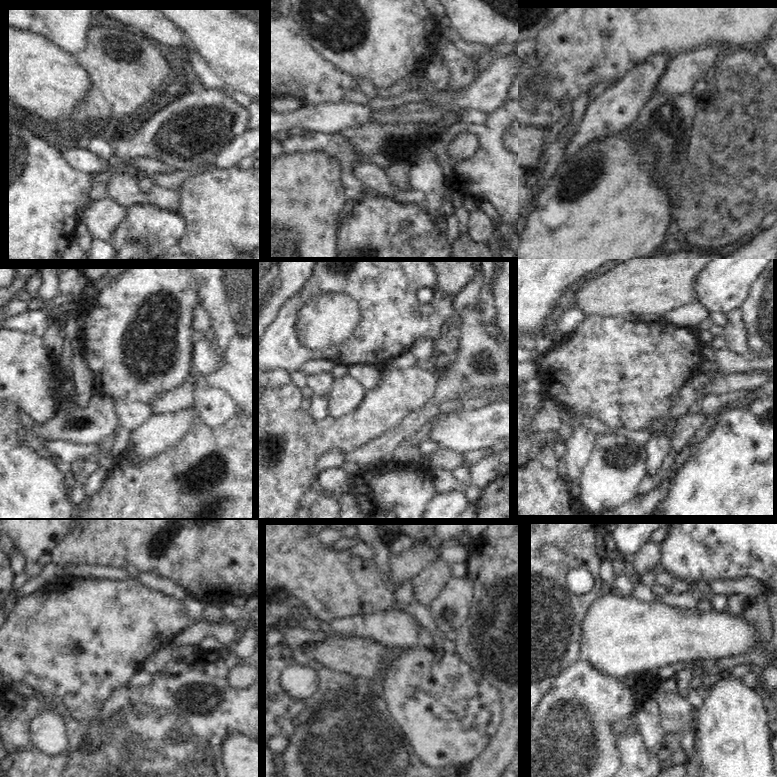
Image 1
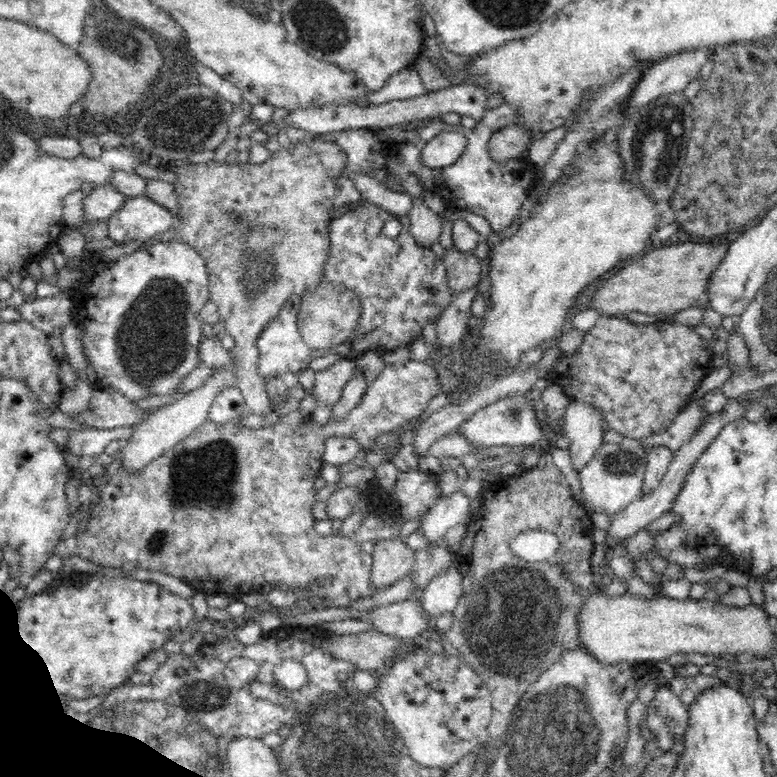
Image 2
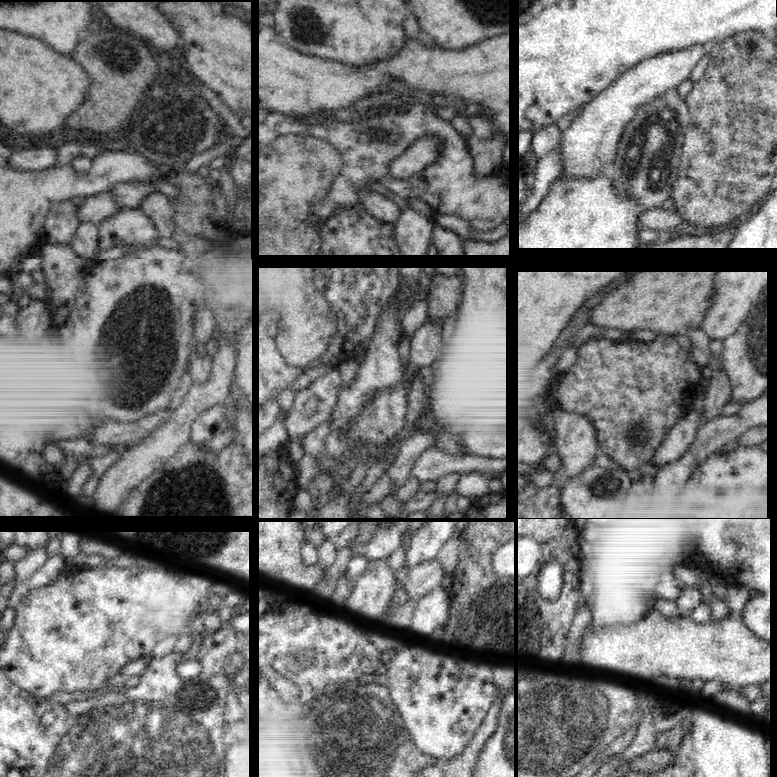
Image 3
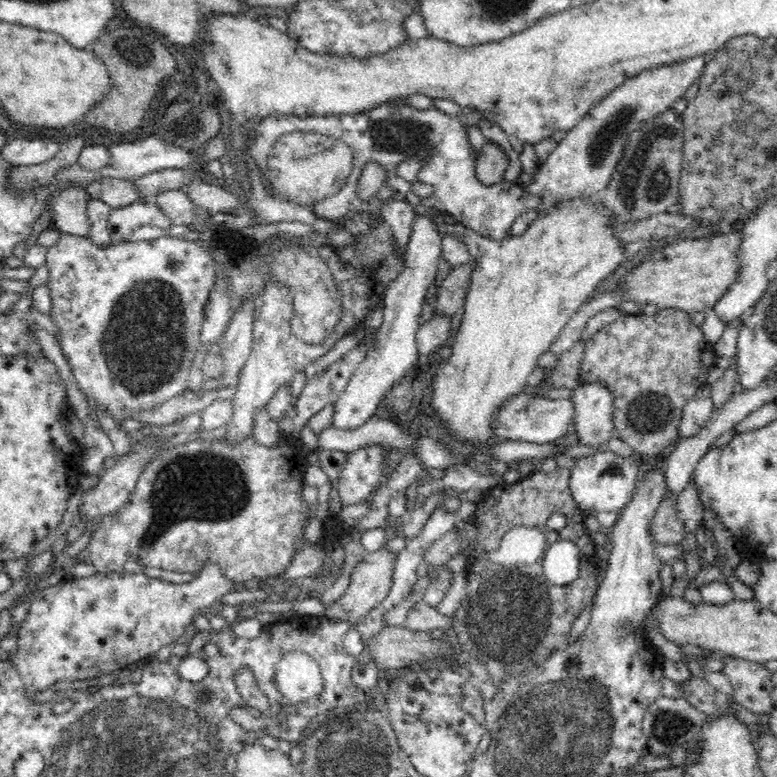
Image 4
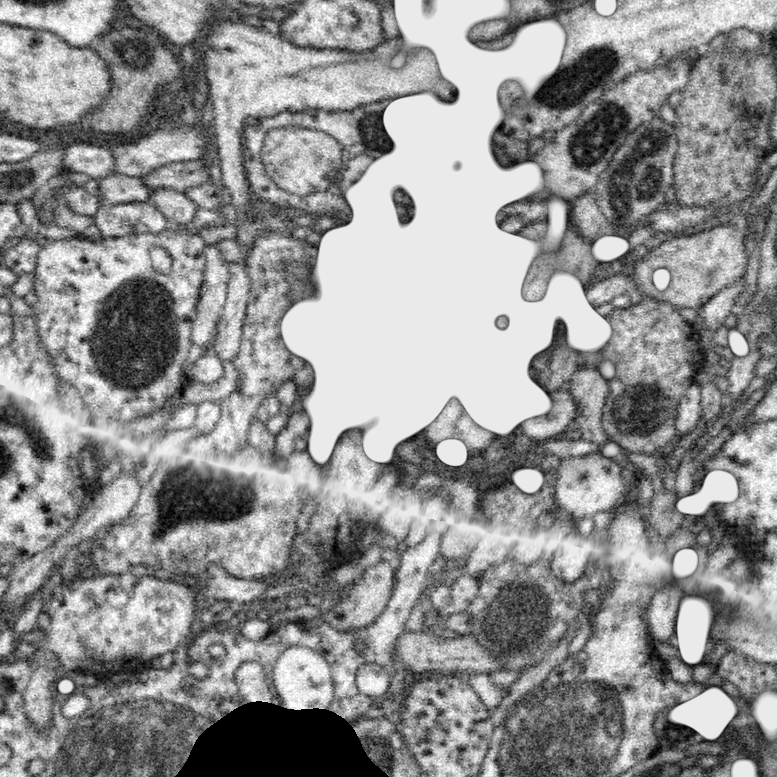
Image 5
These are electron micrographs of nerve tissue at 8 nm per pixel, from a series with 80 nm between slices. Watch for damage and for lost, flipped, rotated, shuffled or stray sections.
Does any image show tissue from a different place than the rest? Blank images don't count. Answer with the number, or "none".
none

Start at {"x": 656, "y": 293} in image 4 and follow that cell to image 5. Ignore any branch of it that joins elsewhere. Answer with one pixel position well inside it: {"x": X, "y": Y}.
{"x": 688, "y": 270}

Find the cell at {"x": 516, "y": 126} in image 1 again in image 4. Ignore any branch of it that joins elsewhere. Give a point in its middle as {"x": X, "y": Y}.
{"x": 491, "y": 165}

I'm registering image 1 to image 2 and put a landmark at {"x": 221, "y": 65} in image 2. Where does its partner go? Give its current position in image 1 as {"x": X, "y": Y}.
{"x": 230, "y": 75}

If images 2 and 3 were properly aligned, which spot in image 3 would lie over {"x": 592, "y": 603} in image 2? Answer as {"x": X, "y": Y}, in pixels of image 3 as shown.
{"x": 577, "y": 624}

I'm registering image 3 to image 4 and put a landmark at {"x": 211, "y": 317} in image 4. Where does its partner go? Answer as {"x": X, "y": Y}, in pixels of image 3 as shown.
{"x": 201, "y": 324}

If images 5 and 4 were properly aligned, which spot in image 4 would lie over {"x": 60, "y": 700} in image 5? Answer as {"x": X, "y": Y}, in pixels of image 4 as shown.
{"x": 52, "y": 697}

